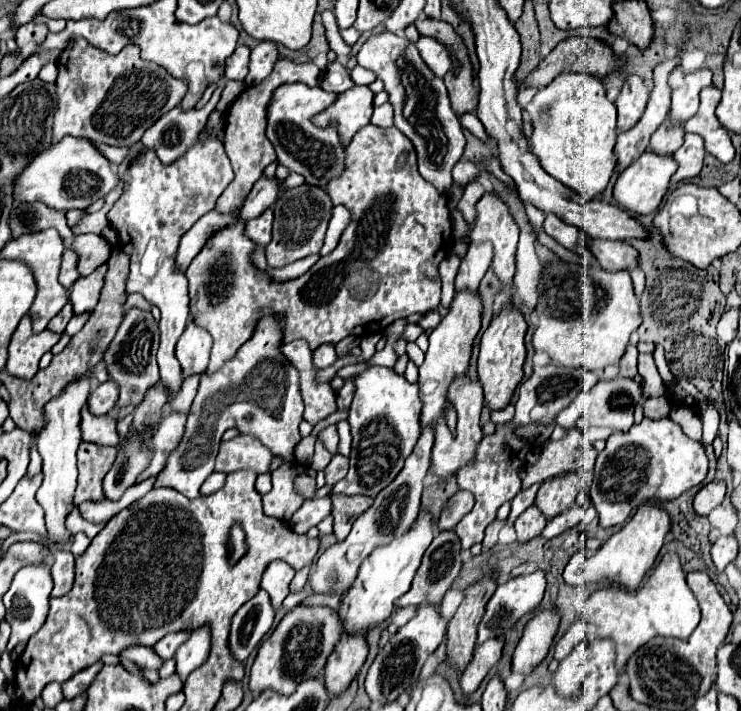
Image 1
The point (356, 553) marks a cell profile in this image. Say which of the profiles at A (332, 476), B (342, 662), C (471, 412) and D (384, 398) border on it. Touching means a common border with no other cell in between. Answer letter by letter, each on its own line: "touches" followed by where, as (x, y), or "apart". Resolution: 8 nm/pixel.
A: apart
B: apart
C: touches (432, 447)
D: touches (403, 464)

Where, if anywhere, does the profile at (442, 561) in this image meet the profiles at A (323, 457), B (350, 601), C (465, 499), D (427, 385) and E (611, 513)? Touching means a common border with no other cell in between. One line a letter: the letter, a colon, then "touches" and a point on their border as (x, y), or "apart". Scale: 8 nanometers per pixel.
A: apart
B: touches (416, 569)
C: touches (445, 530)
D: apart
E: apart

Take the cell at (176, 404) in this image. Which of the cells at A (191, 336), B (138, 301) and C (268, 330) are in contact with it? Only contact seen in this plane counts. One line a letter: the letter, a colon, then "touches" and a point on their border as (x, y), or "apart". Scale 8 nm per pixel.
A: touches (192, 374)
B: apart
C: touches (196, 394)

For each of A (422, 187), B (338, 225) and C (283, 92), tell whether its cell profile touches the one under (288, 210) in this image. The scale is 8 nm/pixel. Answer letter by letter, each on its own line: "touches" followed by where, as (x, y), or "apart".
A: touches (328, 197)
B: touches (326, 230)
C: touches (314, 185)

